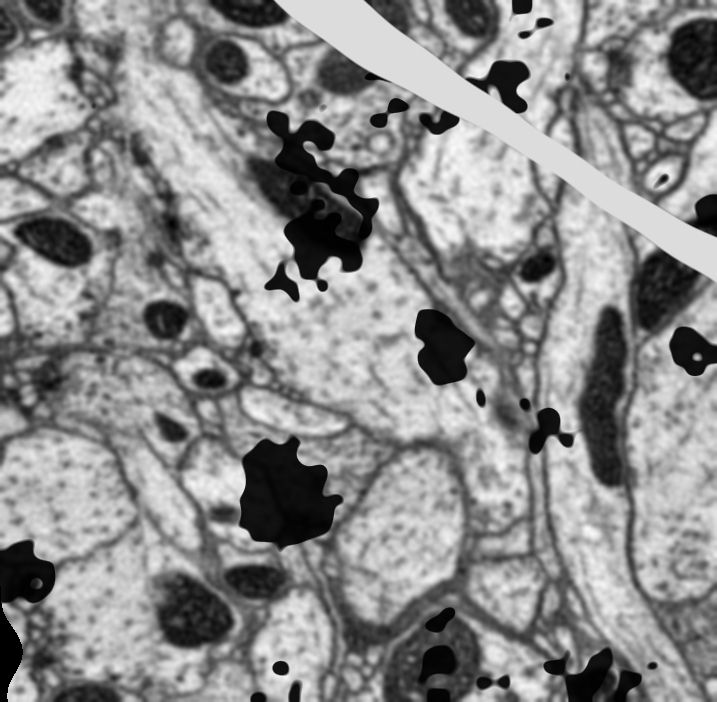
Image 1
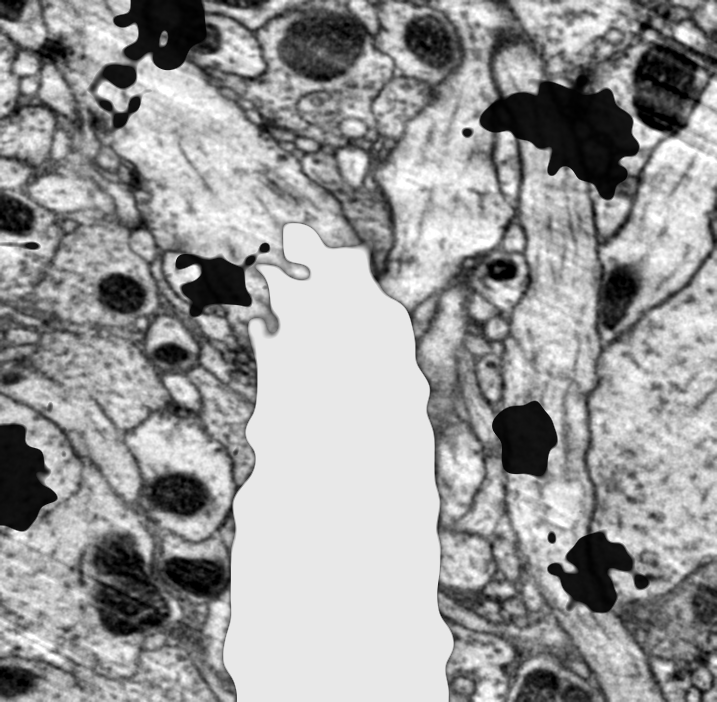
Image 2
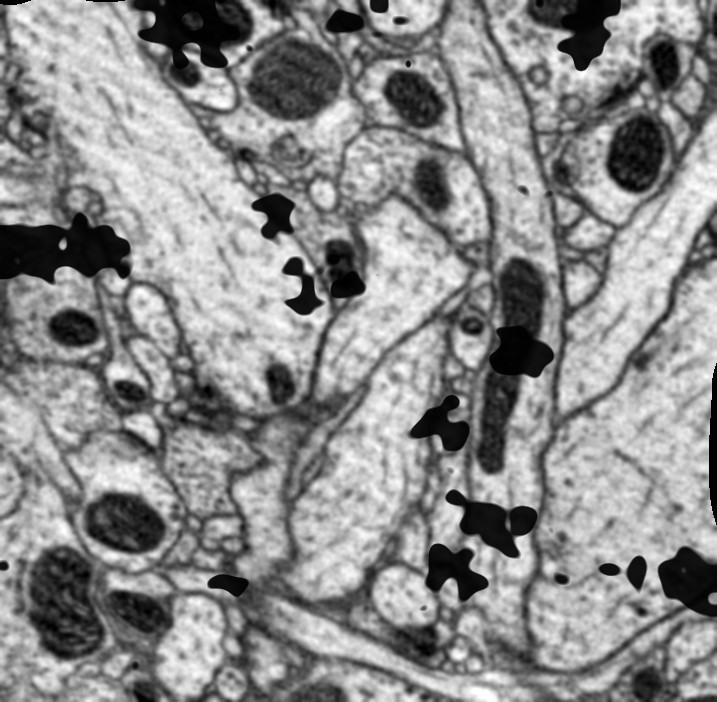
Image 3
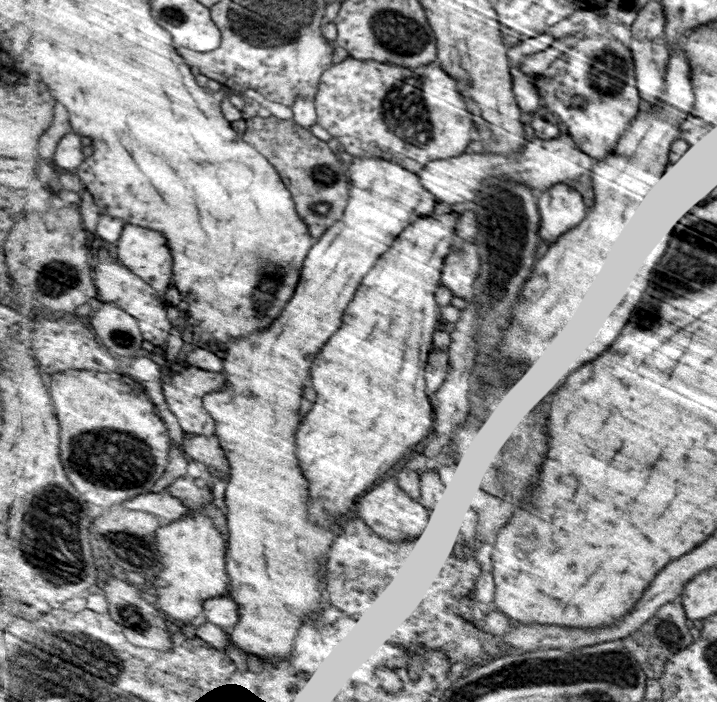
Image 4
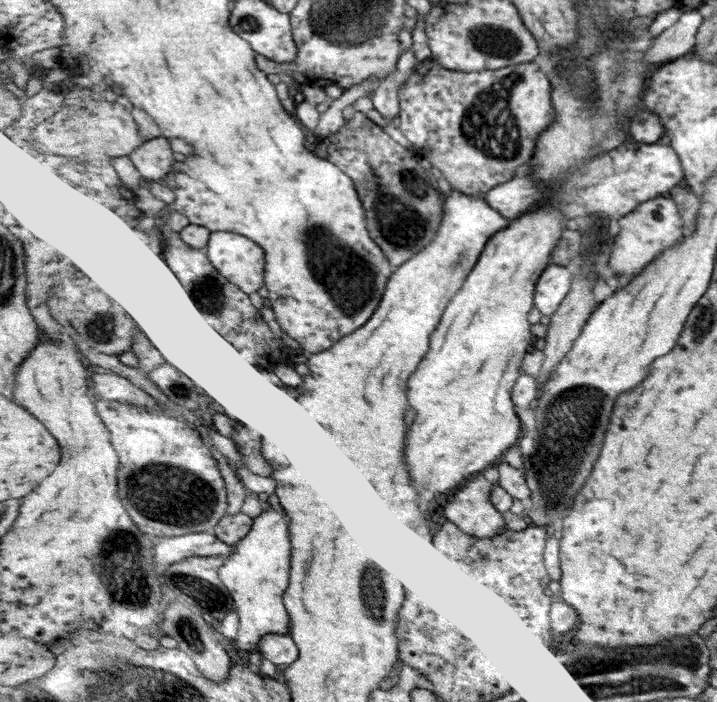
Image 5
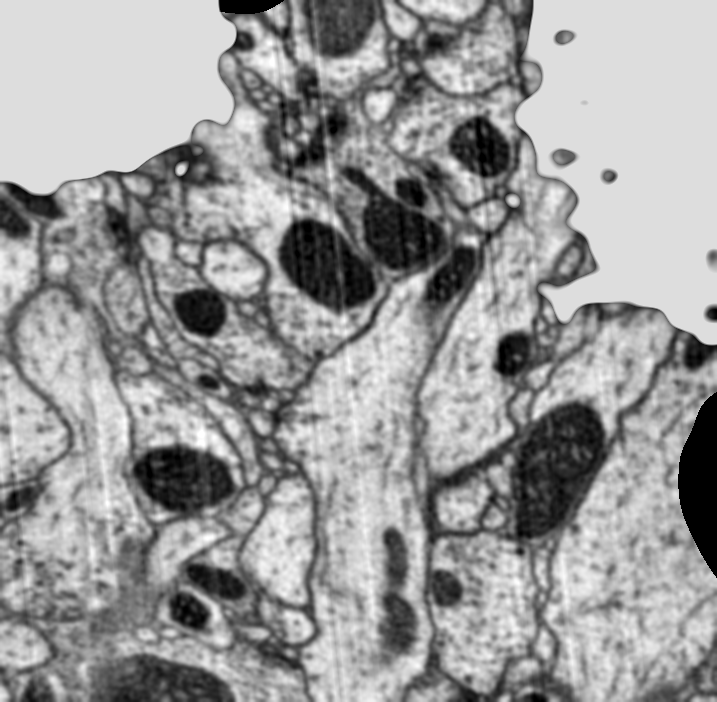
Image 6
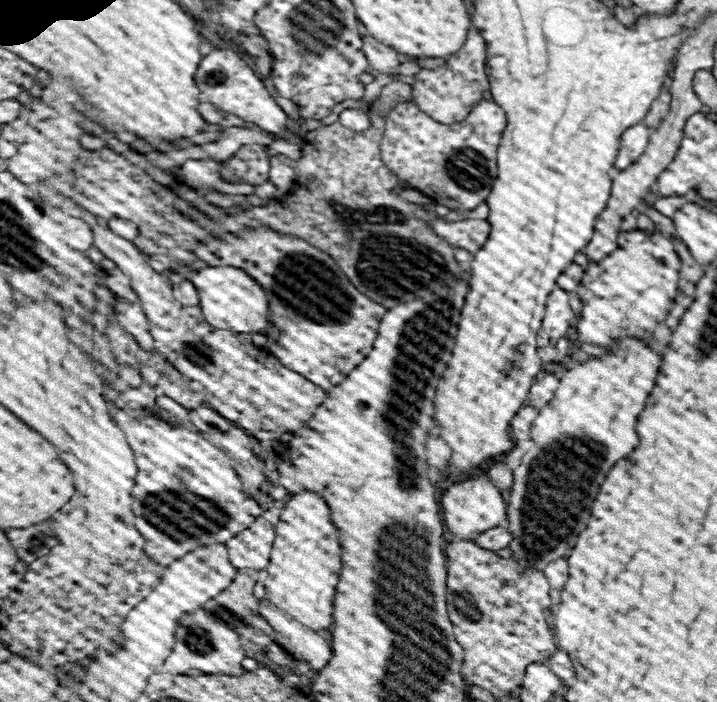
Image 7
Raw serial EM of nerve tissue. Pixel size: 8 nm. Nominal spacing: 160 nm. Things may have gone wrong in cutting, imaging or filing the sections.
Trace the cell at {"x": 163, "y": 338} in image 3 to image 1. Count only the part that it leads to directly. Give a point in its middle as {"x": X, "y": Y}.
{"x": 213, "y": 302}

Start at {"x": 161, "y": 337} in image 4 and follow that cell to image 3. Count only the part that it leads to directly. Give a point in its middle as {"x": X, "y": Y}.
{"x": 165, "y": 389}

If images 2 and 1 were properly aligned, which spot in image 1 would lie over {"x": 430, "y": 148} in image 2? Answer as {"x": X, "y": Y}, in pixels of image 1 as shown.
{"x": 470, "y": 153}

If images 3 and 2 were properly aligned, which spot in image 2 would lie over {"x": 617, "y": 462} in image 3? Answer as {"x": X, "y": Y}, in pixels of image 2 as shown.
{"x": 669, "y": 401}

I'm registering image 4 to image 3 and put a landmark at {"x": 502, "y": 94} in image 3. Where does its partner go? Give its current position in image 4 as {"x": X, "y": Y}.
{"x": 467, "y": 15}

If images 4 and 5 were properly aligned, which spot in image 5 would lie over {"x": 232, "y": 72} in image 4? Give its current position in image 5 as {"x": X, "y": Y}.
{"x": 305, "y": 77}

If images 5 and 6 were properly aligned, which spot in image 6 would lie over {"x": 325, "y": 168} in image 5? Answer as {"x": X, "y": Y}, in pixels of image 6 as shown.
{"x": 312, "y": 182}

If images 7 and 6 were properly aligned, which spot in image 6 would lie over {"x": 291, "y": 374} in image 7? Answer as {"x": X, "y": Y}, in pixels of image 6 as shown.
{"x": 298, "y": 343}

